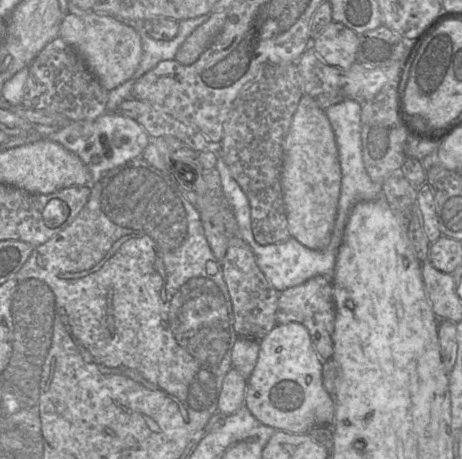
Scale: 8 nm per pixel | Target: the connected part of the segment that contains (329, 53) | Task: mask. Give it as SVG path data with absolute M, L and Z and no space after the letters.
M332 20L310 46L327 65L348 69L356 62L359 35Z

